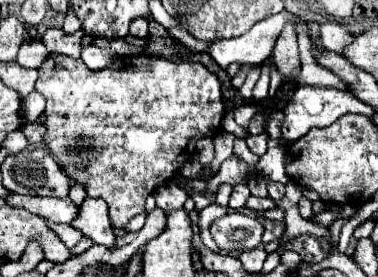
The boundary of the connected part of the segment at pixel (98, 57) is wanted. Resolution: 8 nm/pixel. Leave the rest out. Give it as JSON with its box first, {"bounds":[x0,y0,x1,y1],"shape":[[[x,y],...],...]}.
{"bounds":[81,46,115,68],"shape":[[[85,46],[81,52],[81,60],[89,66],[89,68],[105,68],[107,64],[111,64],[115,58],[115,52],[109,46]]]}

